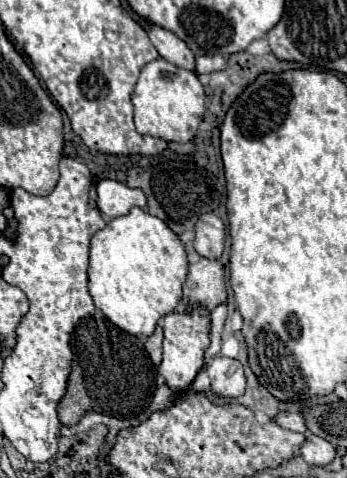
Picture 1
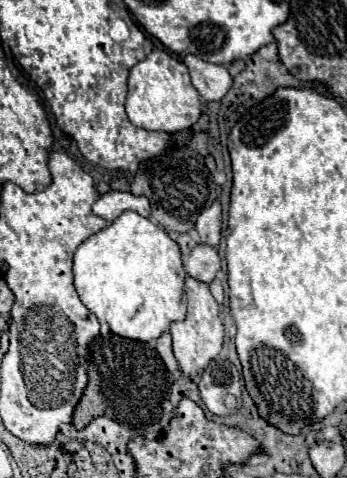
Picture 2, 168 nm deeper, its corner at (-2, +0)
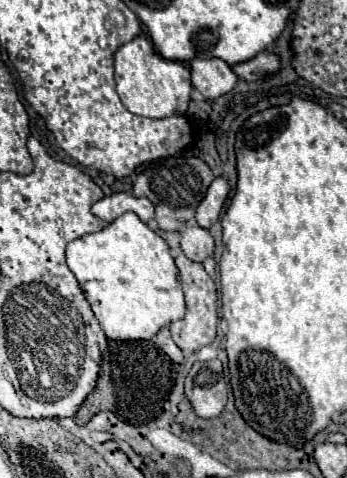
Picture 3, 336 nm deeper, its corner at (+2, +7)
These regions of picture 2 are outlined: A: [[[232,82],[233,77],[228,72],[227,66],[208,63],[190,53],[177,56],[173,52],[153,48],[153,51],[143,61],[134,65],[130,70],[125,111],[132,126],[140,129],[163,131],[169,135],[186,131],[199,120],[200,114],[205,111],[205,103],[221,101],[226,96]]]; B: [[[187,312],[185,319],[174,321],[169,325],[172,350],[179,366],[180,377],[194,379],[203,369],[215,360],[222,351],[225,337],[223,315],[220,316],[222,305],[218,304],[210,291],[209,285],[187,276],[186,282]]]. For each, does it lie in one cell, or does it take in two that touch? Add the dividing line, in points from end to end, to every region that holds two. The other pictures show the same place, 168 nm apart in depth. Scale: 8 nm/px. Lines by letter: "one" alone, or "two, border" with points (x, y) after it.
A: two, border (180, 56), (179, 59), (187, 69), (191, 84), (204, 103)
B: one

